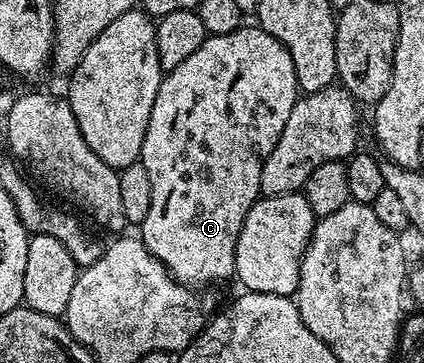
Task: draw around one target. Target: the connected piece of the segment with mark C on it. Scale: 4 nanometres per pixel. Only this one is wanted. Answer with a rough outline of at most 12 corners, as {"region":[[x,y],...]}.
{"region":[[258,25],[159,86],[145,248],[235,278],[261,168],[300,97]]}

